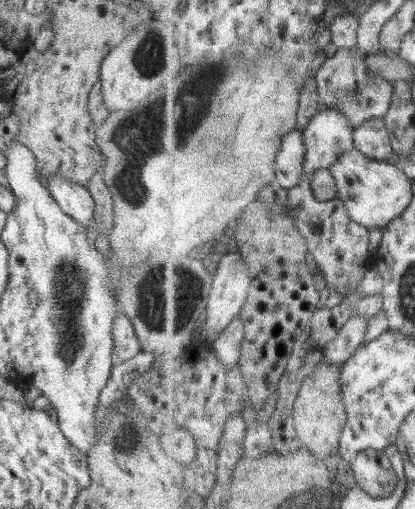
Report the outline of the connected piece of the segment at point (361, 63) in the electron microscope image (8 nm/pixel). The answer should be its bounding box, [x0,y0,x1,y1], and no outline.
[317,46,396,130]

